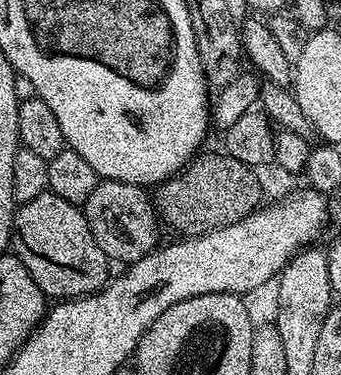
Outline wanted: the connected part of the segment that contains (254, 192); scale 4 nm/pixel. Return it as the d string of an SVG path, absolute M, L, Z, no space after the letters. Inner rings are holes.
M199 154L177 175L157 184L152 195L154 210L165 226L167 223L172 230L179 231L179 236L207 235L224 225L236 225L236 221L244 221L244 217L258 210L263 202L258 175L255 168L244 165L244 161L236 161L231 155Z

